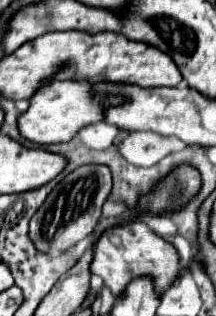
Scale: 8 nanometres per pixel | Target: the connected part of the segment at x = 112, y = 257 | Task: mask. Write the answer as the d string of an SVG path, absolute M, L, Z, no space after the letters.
M133 221L125 227L115 227L101 235L95 245L91 273L99 275L115 297L121 297L125 287L137 277L151 277L157 295L163 295L169 285L181 275L181 263L177 249L169 241L155 235L143 221Z

